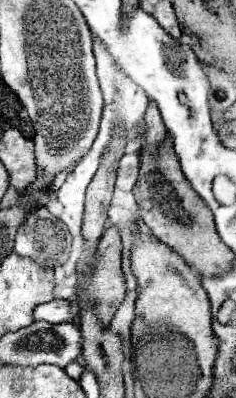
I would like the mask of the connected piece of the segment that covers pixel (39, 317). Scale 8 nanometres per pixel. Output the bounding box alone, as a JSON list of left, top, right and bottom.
[35,299,79,323]

